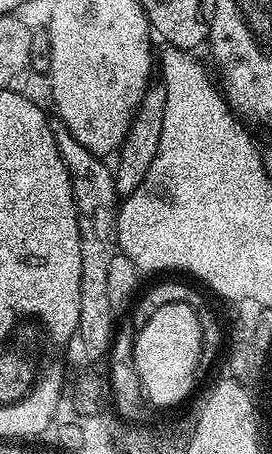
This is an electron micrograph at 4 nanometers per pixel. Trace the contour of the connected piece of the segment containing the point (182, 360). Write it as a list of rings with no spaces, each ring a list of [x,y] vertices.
[[[189,303],[162,305],[154,317],[135,332],[133,361],[143,398],[156,407],[172,407],[182,402],[196,383],[196,371],[201,370],[200,350],[203,344],[200,311],[197,308]]]

